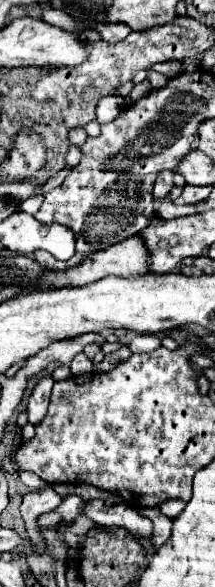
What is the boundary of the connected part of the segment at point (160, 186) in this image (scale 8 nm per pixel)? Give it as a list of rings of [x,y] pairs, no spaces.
[[[162,171],[162,173],[158,173],[158,179],[156,179],[156,183],[154,183],[154,197],[156,197],[156,199],[168,197],[170,189],[174,187],[172,175],[174,175],[172,171]]]

